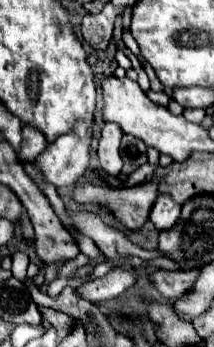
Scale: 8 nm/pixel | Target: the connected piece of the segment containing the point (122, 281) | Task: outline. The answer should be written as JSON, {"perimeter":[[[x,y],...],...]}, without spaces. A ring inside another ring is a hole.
{"perimeter":[[[113,268],[109,274],[105,274],[103,278],[91,280],[83,286],[77,288],[77,294],[81,298],[87,298],[89,302],[101,302],[101,300],[113,300],[117,296],[121,296],[125,290],[129,290],[137,280],[137,272],[125,272],[119,268]]]}

